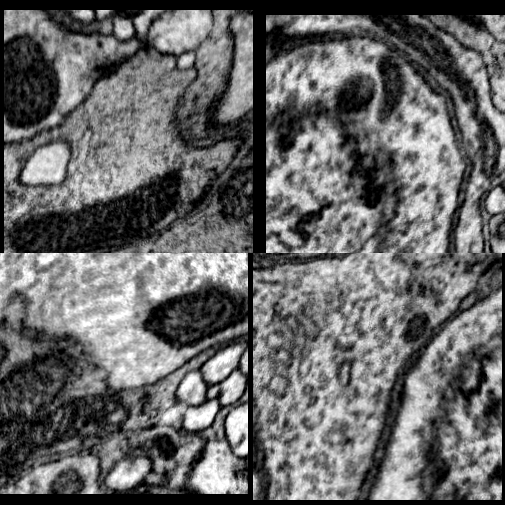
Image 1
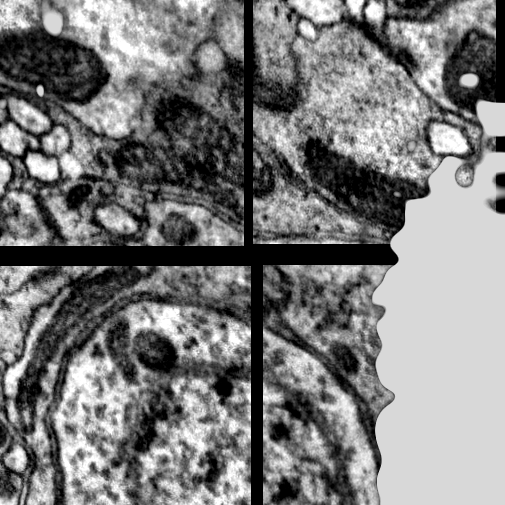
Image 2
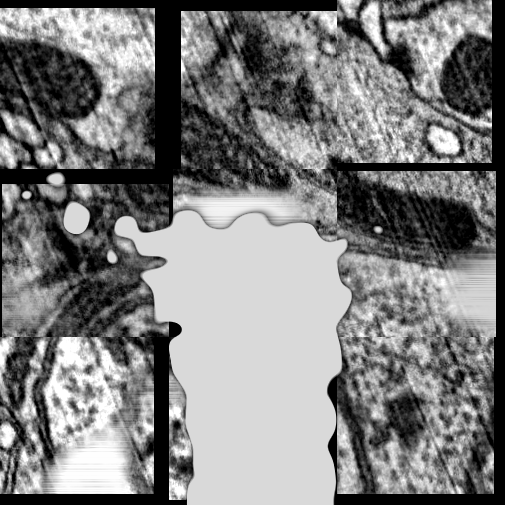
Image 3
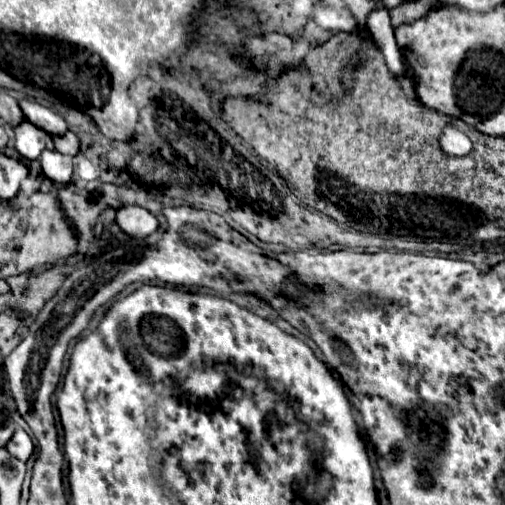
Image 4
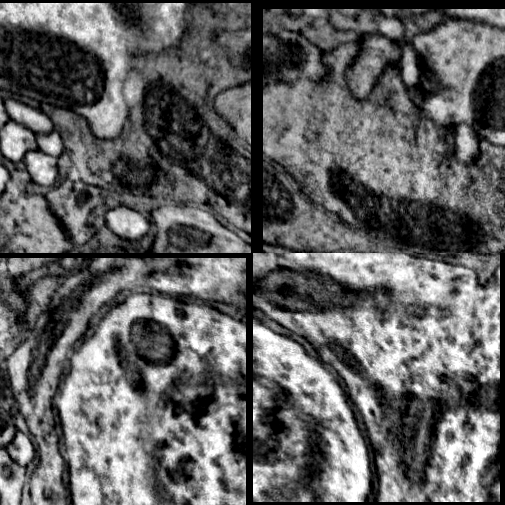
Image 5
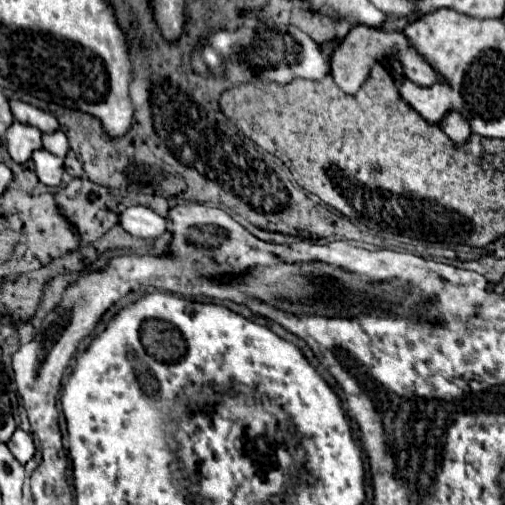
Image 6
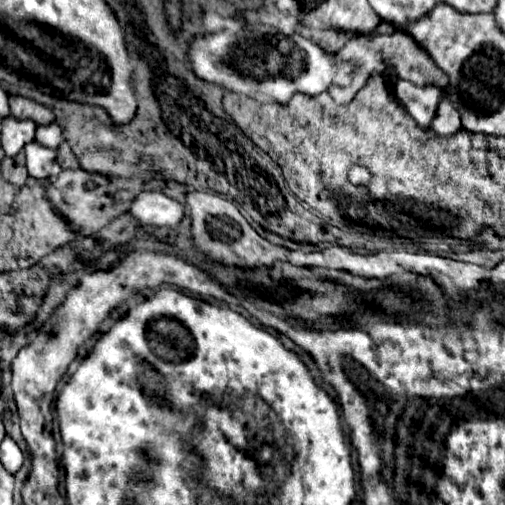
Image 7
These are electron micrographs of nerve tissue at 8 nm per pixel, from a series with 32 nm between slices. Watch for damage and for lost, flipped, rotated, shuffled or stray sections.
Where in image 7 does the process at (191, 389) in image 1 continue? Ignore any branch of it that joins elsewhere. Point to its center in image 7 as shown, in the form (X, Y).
(49, 136)

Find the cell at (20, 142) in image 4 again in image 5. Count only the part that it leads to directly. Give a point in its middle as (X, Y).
(15, 141)

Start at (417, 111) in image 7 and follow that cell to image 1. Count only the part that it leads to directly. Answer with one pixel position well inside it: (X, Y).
(9, 67)

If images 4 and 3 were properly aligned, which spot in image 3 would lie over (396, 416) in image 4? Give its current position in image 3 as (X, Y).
(380, 403)

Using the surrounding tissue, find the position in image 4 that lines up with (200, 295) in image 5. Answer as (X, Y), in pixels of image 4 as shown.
(214, 289)

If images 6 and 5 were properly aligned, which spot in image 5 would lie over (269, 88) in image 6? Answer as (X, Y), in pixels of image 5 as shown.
(277, 94)

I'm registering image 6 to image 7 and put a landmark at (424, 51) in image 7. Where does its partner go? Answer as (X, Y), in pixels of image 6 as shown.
(427, 53)

